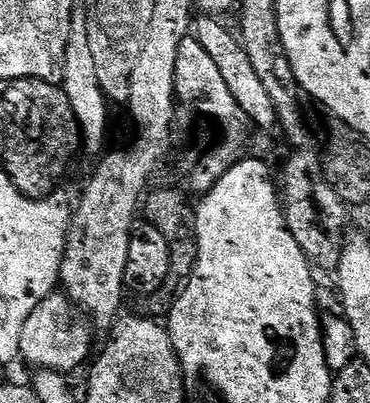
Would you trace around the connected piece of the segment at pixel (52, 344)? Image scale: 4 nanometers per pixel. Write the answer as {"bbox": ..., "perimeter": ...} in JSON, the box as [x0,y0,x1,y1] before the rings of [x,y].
{"bbox":[18,294,92,374],"perimeter":[[[52,294],[44,298],[44,302],[40,302],[40,306],[28,314],[28,322],[22,324],[18,339],[21,359],[35,364],[33,367],[38,370],[71,374],[86,359],[91,359],[90,332],[92,333],[91,325],[84,319],[74,301],[65,294]]]}

